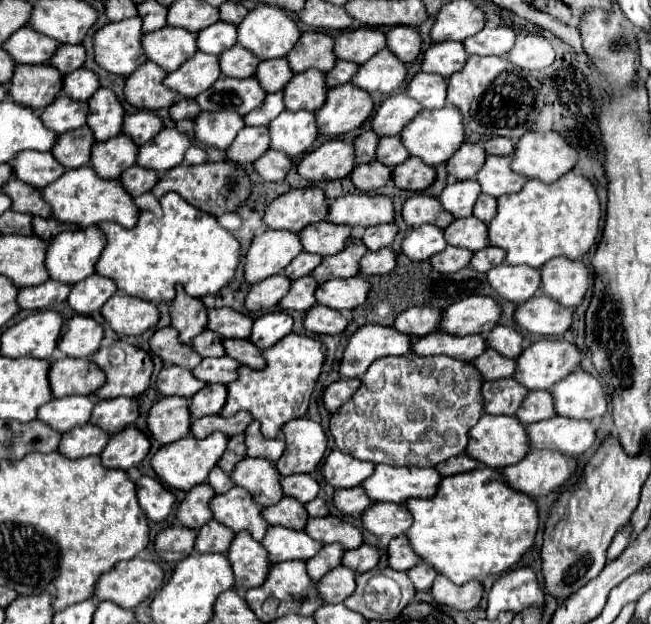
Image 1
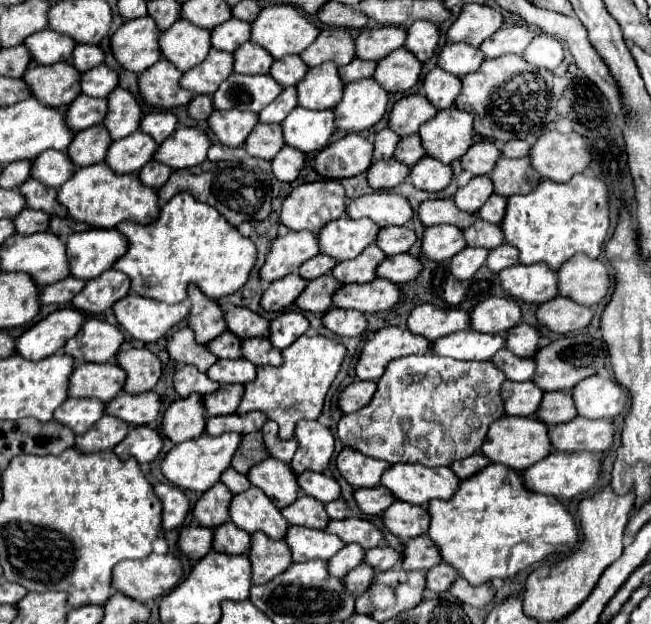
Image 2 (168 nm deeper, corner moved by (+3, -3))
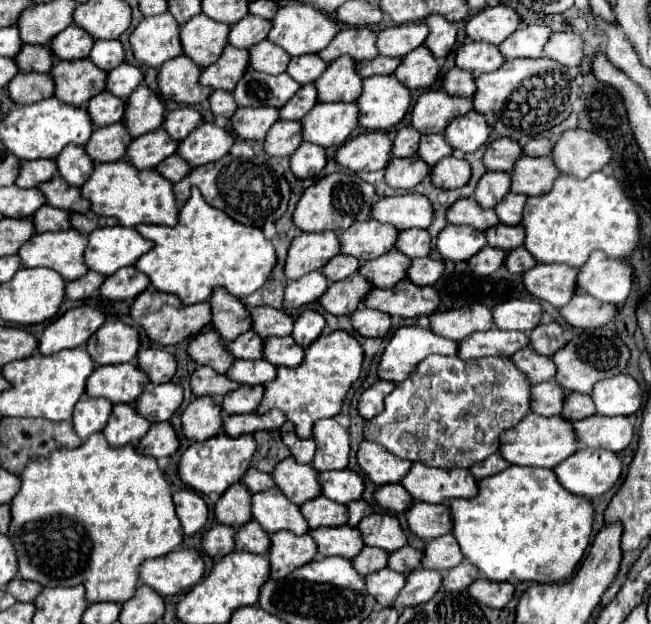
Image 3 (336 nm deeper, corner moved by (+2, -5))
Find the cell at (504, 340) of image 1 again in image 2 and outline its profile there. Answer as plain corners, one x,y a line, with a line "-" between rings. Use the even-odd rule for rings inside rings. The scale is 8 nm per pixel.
518,324
506,332
506,348
510,352
516,352
516,356
534,356
534,352
538,350
538,340
538,330
528,324

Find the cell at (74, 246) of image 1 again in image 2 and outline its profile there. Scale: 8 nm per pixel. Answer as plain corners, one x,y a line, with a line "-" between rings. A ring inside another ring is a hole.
90,228
86,232
74,232
66,240
66,256
70,266
70,276
78,280
92,280
100,276
104,270
112,266
112,260
120,258
124,254
126,240
116,230
104,230
104,228

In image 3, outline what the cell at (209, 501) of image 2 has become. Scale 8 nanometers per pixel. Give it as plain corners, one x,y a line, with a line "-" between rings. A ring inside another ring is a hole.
233,484
215,504
215,518
221,524
239,528
247,524
251,516
251,492
245,484

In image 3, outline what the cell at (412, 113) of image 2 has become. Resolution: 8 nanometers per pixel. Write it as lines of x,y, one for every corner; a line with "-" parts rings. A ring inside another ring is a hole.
427,90
411,110
411,124
421,134
445,132
449,122
473,110
473,98
449,96
445,90

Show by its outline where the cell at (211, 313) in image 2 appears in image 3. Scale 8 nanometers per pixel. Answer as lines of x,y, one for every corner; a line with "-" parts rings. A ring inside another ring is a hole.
215,288
211,294
211,310
213,310
213,328
221,334
221,340
227,344
233,342
239,334
247,332
253,324
247,306
231,296
223,288

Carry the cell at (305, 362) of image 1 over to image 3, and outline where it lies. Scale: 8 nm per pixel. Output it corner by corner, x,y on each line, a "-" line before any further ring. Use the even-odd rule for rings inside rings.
333,330
321,334
313,346
305,350
305,362
297,368
279,368
277,378
265,384
265,398
257,408
257,414
265,414
271,408
279,408
287,414
287,420
297,424
299,438
311,438
313,424
321,418
333,418
341,412
343,398
361,376
365,352
357,338
345,330

